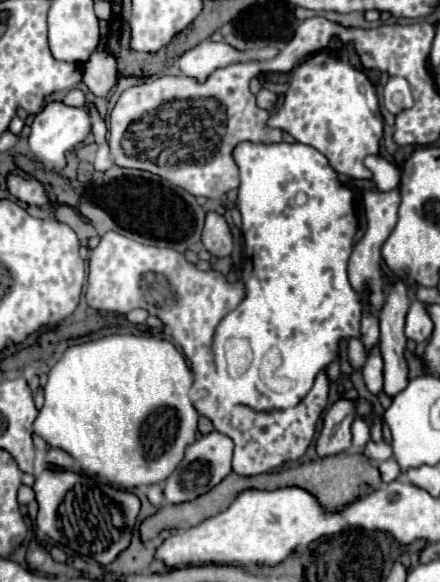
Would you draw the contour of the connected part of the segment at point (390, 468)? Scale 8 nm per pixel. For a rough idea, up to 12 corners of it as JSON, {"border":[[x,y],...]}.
{"border":[[395,459],[379,463],[383,483],[391,483],[401,475]]}

